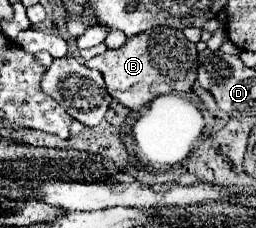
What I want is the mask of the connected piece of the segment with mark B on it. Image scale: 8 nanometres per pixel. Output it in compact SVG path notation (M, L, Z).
M162 26L128 38L120 50L106 50L84 64L88 68L96 68L104 76L108 94L112 98L116 98L128 110L140 112L162 94L186 94L192 90L198 70L198 50L182 34L182 30Z

